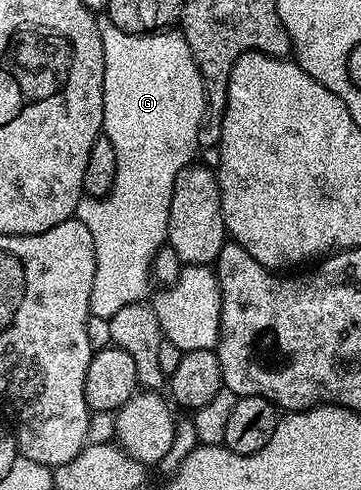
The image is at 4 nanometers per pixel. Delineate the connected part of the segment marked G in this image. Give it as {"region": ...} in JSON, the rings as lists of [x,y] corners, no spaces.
{"region":[[[108,20],[103,21],[98,27],[100,40],[104,44],[104,120],[102,129],[104,135],[114,145],[116,156],[115,180],[110,191],[105,197],[97,200],[86,200],[79,205],[76,217],[92,232],[92,244],[96,252],[96,276],[92,280],[92,292],[90,293],[90,312],[95,319],[109,319],[114,313],[125,305],[141,303],[146,297],[145,294],[152,285],[151,266],[154,255],[158,250],[167,245],[166,233],[168,232],[168,208],[172,204],[172,188],[176,184],[176,176],[184,167],[191,165],[195,161],[194,150],[199,149],[198,129],[202,123],[202,117],[206,114],[206,81],[203,80],[198,66],[192,56],[192,48],[188,48],[188,40],[177,29],[167,28],[161,32],[152,34],[129,34],[120,28],[116,28]]]}

